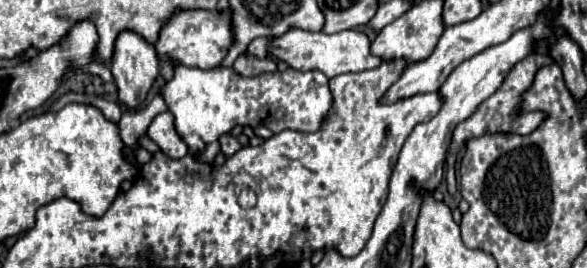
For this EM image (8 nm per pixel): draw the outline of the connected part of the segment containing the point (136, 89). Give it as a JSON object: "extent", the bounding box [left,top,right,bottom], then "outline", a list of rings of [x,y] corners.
{"extent":[112,30,160,108],"outline":[[[132,30],[120,32],[118,38],[116,38],[116,44],[114,44],[112,74],[116,78],[120,102],[124,102],[128,108],[138,108],[144,102],[144,98],[146,98],[150,86],[154,84],[156,76],[160,74],[160,60],[158,60],[154,44],[146,42],[140,34],[136,34]]]}

